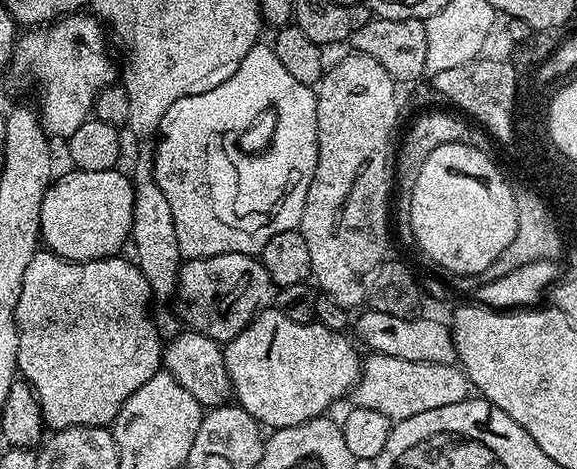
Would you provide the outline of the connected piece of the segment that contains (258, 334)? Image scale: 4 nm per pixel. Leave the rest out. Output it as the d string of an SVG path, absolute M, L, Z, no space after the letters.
M267 308L256 313L255 318L234 339L226 342L223 355L234 400L242 409L249 411L260 426L274 431L324 416L334 401L346 398L359 384L361 356L351 346L350 336L343 337L347 335L318 323L293 323L293 319L289 319L289 315L281 315L279 309Z

